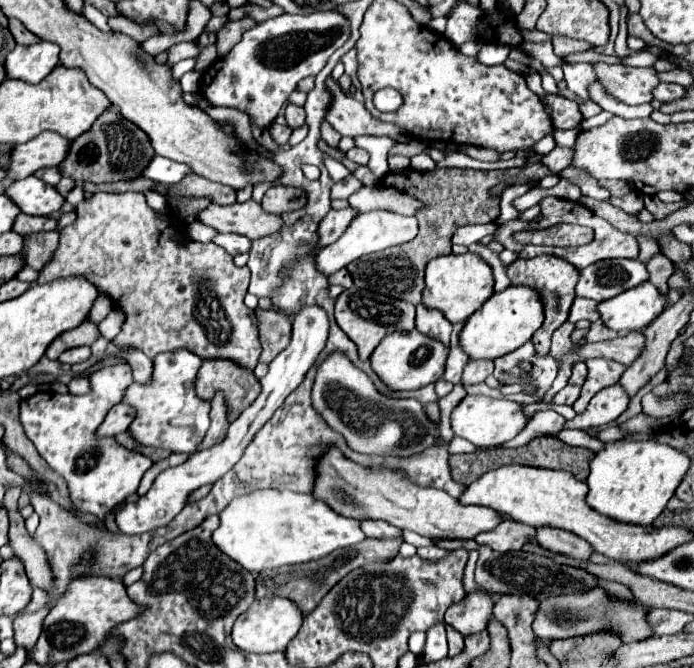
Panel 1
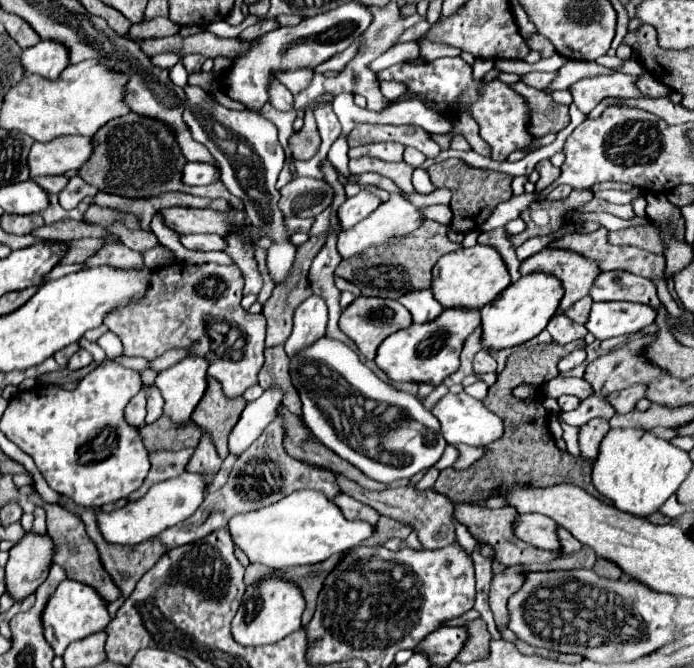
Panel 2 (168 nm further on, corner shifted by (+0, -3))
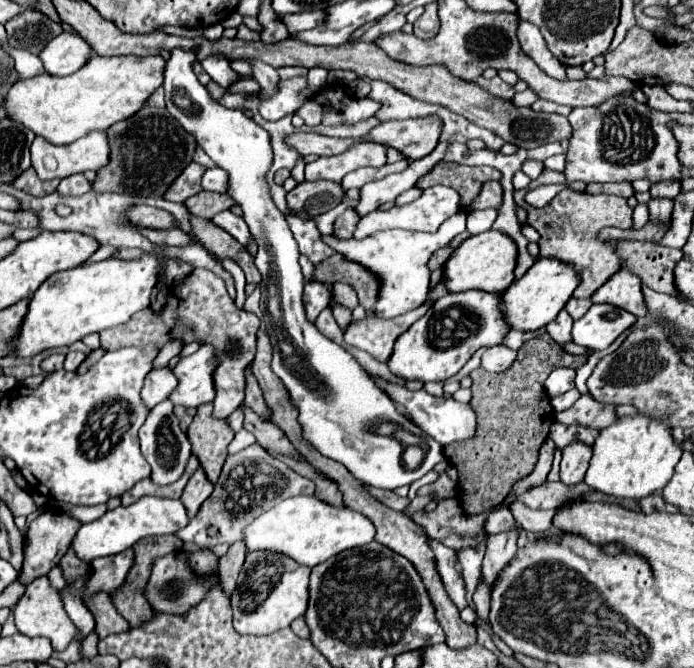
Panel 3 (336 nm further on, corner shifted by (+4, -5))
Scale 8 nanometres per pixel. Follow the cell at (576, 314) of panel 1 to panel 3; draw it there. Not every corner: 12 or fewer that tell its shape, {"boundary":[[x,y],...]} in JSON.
{"boundary":[[571,298],[565,306],[573,320],[585,316],[591,308],[591,300]]}

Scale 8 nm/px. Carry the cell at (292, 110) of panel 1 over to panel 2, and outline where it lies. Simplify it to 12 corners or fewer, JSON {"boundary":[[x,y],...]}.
{"boundary":[[271,80],[269,104],[277,110],[293,110],[291,92]]}

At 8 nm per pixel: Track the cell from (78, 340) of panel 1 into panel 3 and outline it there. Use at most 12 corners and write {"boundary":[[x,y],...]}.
{"boundary":[[51,354],[43,360],[45,372],[57,372],[63,368],[63,354]]}

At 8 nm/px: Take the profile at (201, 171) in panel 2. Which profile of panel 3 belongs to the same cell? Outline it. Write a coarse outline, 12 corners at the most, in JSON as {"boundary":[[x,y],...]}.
{"boundary":[[207,168],[201,188],[211,192],[227,190],[227,174],[221,168]]}

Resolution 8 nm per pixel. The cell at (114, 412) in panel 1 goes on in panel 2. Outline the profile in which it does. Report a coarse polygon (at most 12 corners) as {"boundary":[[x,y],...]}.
{"boundary":[[141,390],[125,408],[131,426],[145,422],[147,392]]}

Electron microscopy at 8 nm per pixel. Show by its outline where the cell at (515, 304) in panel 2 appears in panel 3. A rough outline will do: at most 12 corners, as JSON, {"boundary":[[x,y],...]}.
{"boundary":[[537,258],[503,294],[509,328],[545,328],[579,284],[555,258]]}

